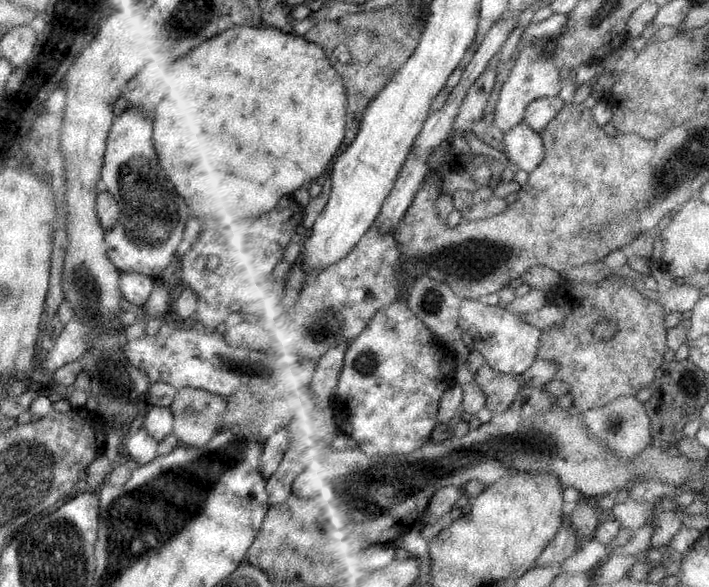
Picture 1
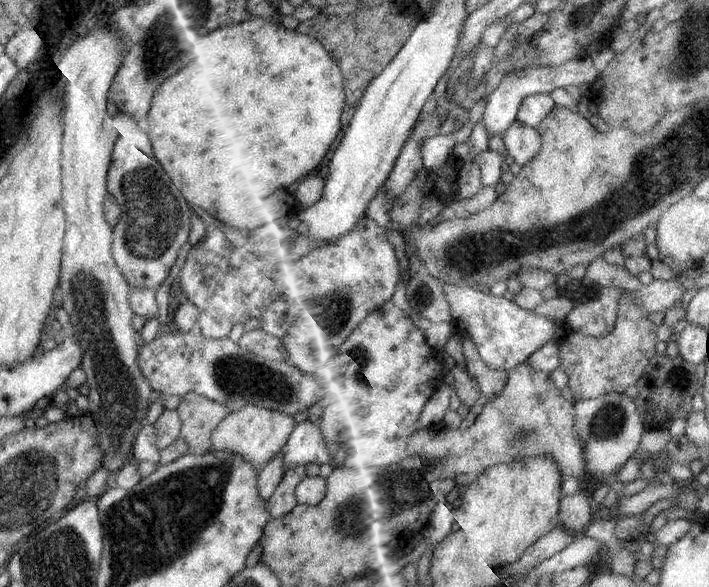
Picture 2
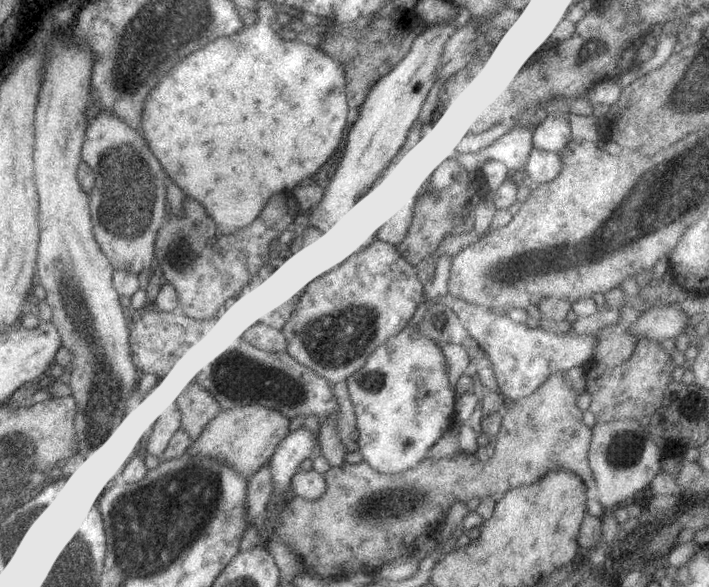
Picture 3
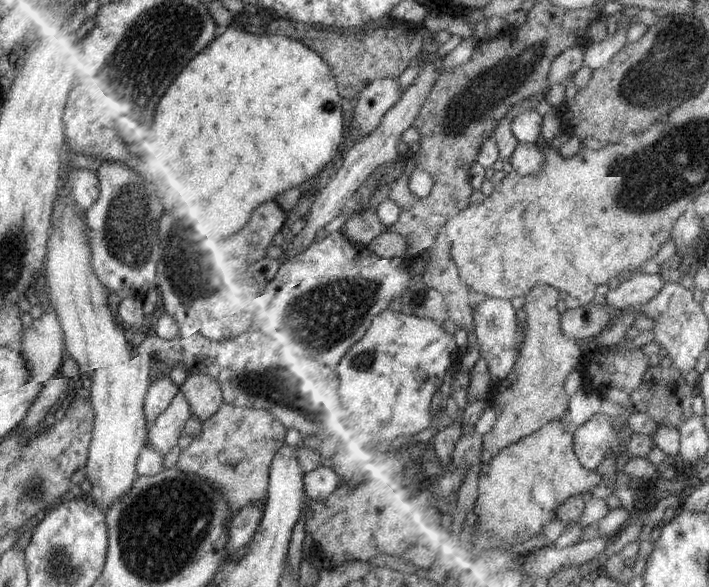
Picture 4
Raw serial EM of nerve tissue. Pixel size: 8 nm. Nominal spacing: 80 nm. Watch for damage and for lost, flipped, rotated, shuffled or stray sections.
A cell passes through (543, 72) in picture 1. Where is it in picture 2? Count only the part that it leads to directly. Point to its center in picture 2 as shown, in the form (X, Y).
(502, 105)

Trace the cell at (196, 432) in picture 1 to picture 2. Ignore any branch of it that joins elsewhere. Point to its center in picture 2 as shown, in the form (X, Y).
(199, 416)

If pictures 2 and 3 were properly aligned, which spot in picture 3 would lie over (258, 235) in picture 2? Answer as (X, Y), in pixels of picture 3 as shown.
(251, 229)

